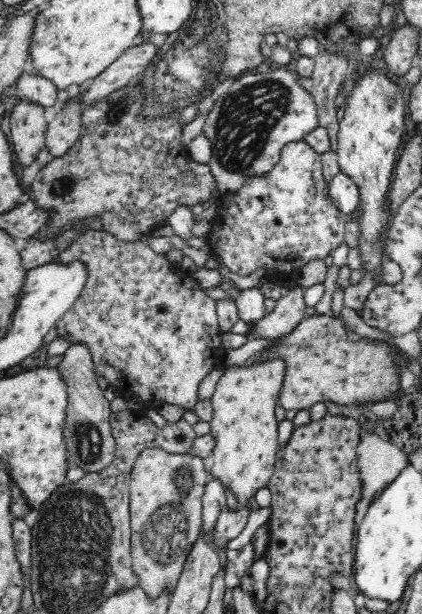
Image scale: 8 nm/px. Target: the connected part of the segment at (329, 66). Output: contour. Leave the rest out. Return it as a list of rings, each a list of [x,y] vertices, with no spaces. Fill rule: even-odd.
[[[323,50],[315,59],[313,75],[311,75],[311,97],[316,105],[318,126],[327,131],[330,147],[338,149],[339,119],[336,116],[335,100],[342,90],[341,84],[348,73],[348,60],[344,56],[336,56]]]

